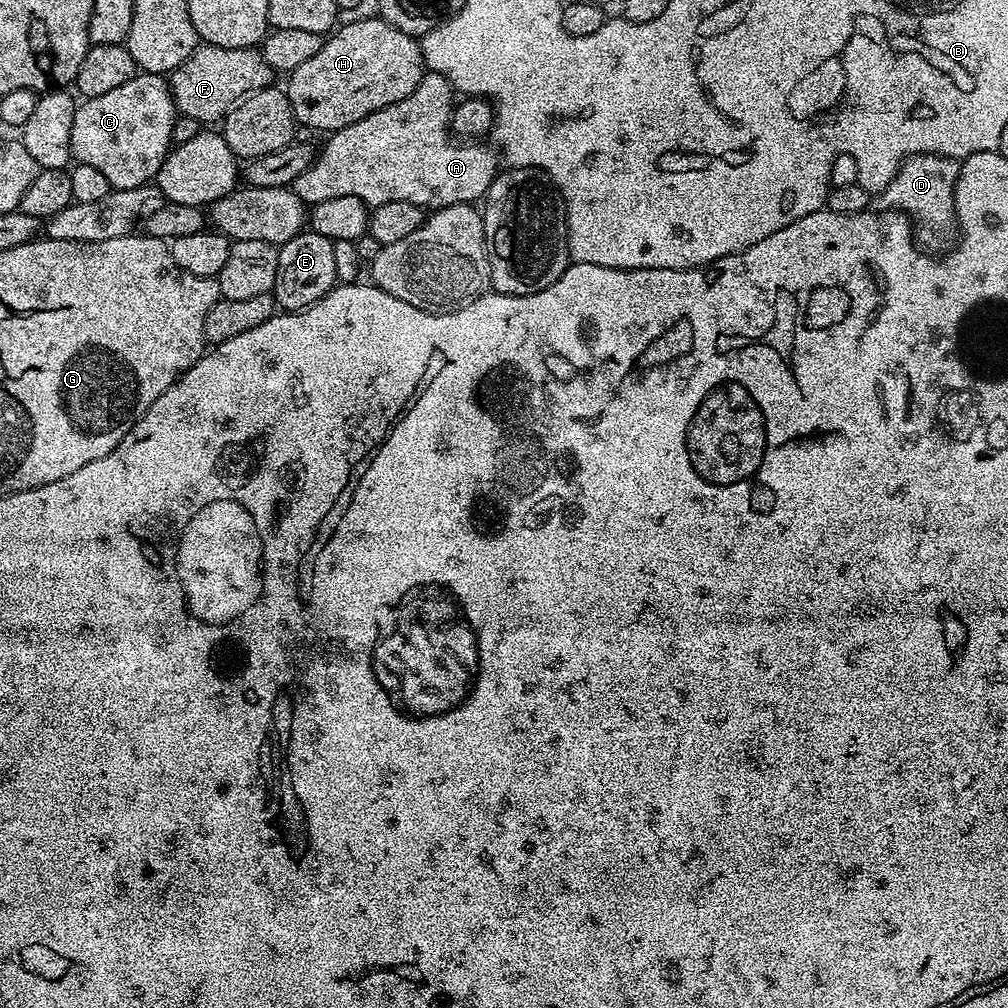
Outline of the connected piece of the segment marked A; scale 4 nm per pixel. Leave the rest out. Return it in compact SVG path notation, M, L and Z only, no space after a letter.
M425 71L422 82L414 86L414 94L406 94L402 102L394 102L374 114L366 114L358 122L331 133L328 140L316 153L316 160L290 187L299 200L311 206L326 202L326 198L353 196L363 204L375 206L386 202L414 202L425 210L435 210L455 204L475 205L487 196L488 188L494 182L498 171L498 152L484 142L461 142L450 131L454 89L442 74Z

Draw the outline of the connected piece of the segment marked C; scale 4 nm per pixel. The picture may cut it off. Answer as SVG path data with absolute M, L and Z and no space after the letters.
M140 72L123 86L117 86L106 94L98 94L98 98L87 98L77 107L74 127L70 130L72 160L77 164L96 167L114 190L145 187L155 181L162 162L173 147L172 131L177 115L169 81L154 72Z

